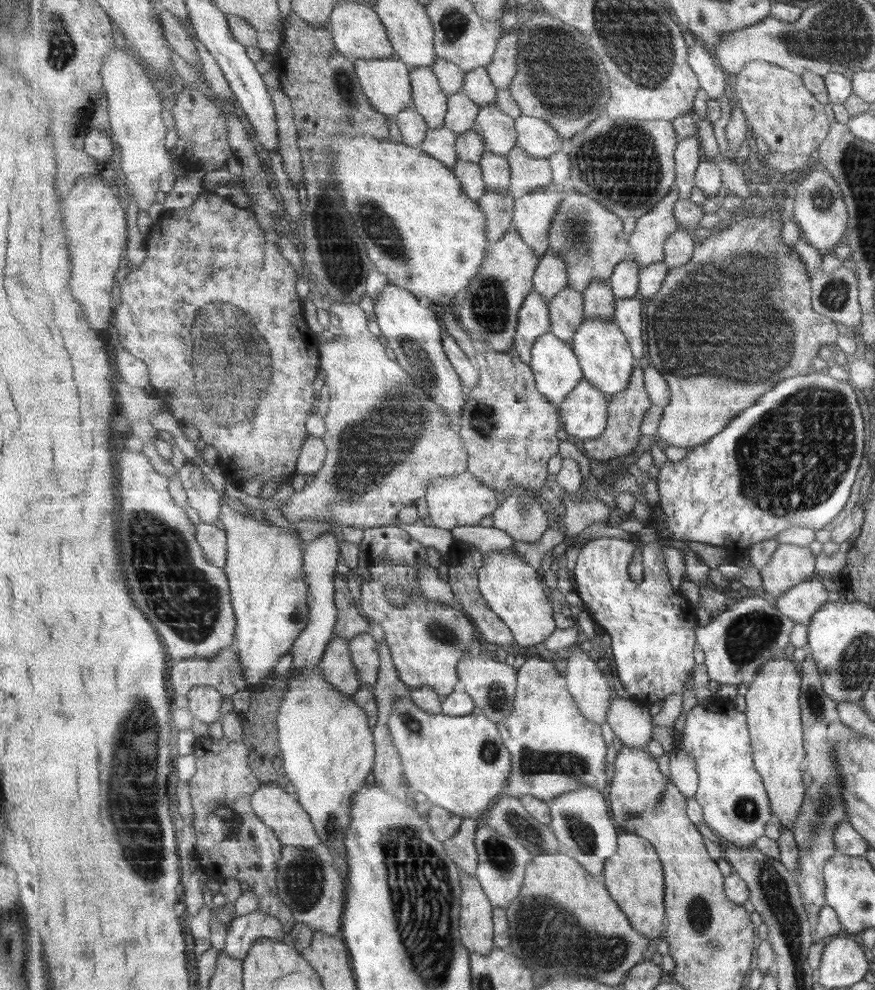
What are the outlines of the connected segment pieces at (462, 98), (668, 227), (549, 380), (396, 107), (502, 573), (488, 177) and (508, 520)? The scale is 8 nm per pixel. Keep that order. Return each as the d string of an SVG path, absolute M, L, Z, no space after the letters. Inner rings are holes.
M467 93L449 95L445 127L454 130L458 135L477 128L476 120L479 112L480 107Z
M673 186L651 212L638 218L636 229L630 234L630 247L631 258L634 258L641 267L665 260L665 243L679 230L676 202L680 199L680 190Z
M549 331L540 336L532 348L531 364L536 376L536 383L541 394L556 407L560 407L564 400L571 394L577 384L583 380L584 370L580 358L572 346L563 342L556 334Z
M399 58L357 59L354 62L361 86L371 106L395 118L413 105L411 68Z
M514 548L496 550L484 557L483 568L480 568L479 586L493 612L496 612L512 630L518 645L533 648L545 642L557 630L553 618L556 607L547 598L542 571L529 566Z
M487 149L481 162L484 179L489 191L509 194L512 186L512 168L506 155L502 155Z
M528 493L523 495L502 496L497 511L493 513L493 527L504 530L519 542L539 542L543 534L549 530L549 516L541 508L535 496Z

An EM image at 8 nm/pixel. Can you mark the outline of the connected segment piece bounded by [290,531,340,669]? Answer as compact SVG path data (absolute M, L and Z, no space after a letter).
M333 531L326 532L311 544L306 544L304 554L306 560L305 580L309 584L310 621L290 650L294 658L294 666L297 669L322 664L327 645L335 634L338 621L335 590L340 554L339 540L337 540Z

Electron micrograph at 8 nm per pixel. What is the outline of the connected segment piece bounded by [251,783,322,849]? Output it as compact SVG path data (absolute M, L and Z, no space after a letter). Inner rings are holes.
M274 783L263 784L251 797L253 810L266 825L273 827L276 835L287 846L313 848L322 844L313 821L305 807L292 793Z

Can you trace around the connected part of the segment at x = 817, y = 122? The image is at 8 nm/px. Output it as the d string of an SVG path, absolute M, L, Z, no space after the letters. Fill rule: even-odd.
M751 61L745 65L744 70L736 75L735 91L733 93L736 103L743 108L743 114L750 124L750 129L761 137L769 151L779 151L792 155L816 155L821 141L828 134L829 116L821 105L819 99L804 83L801 75L792 70L777 66L772 62Z

